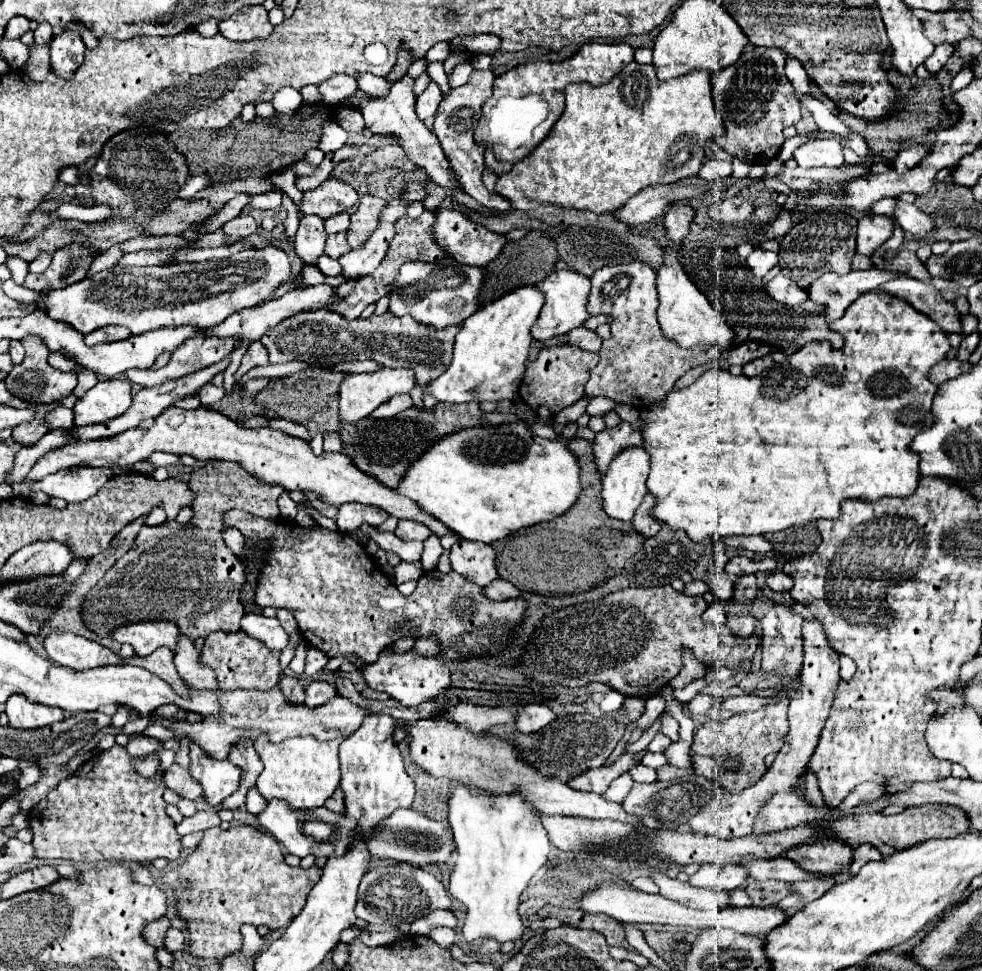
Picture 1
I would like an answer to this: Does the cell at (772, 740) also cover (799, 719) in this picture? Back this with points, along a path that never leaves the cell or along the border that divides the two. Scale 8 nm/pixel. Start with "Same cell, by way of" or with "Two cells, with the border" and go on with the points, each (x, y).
Two cells, with the border (777, 753), (785, 746), (785, 741), (789, 734), (789, 722), (787, 721), (787, 711), (789, 708), (790, 694)

